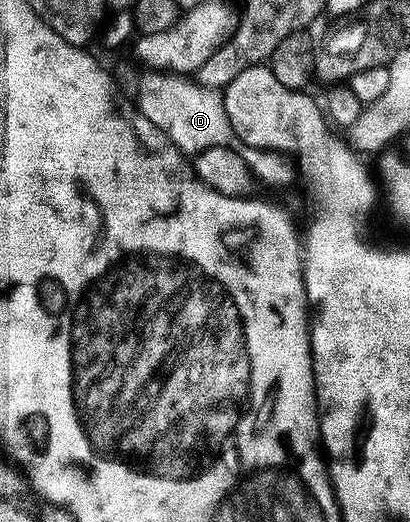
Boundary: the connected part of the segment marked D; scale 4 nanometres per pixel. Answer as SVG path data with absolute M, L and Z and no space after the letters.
M177 83L175 87L177 87L177 95L171 95L167 99L143 99L137 103L137 106L153 125L159 126L159 129L163 129L171 137L172 143L180 148L182 152L191 155L207 147L230 146L236 140L236 128L233 128L230 124L224 96L218 90L202 87L199 84L193 91L193 97L191 97L189 89L187 89L187 93L183 91L183 85Z

